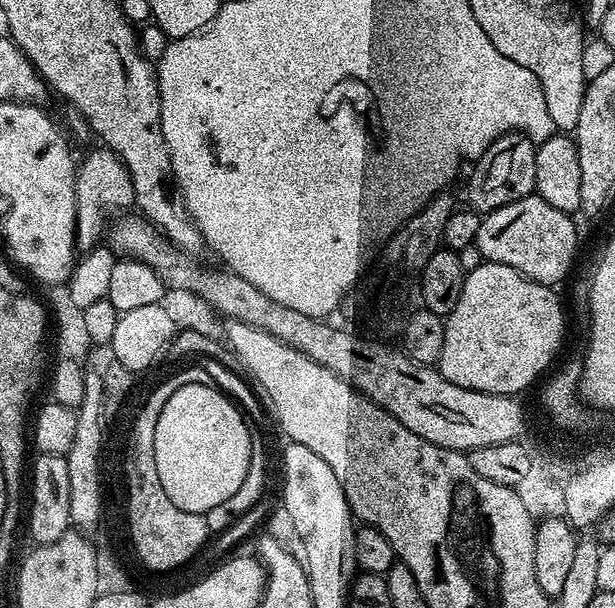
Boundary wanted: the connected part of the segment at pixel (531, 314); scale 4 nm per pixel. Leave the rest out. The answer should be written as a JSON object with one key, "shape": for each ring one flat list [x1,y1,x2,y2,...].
{"shape":[[483,262,472,272,466,273,463,278,461,298,457,298,457,306,453,306,453,310,445,318,445,346,441,350,441,358,437,365,439,372,449,382,453,382,457,386,465,386,469,390,488,392,498,396,518,397,519,392,525,391,535,379,538,381,556,363,555,355,558,354,559,347,563,344,563,308,559,305,558,298,551,292,554,291,548,285,538,284,537,281,529,279,528,276,522,276,517,270,504,264]]}

